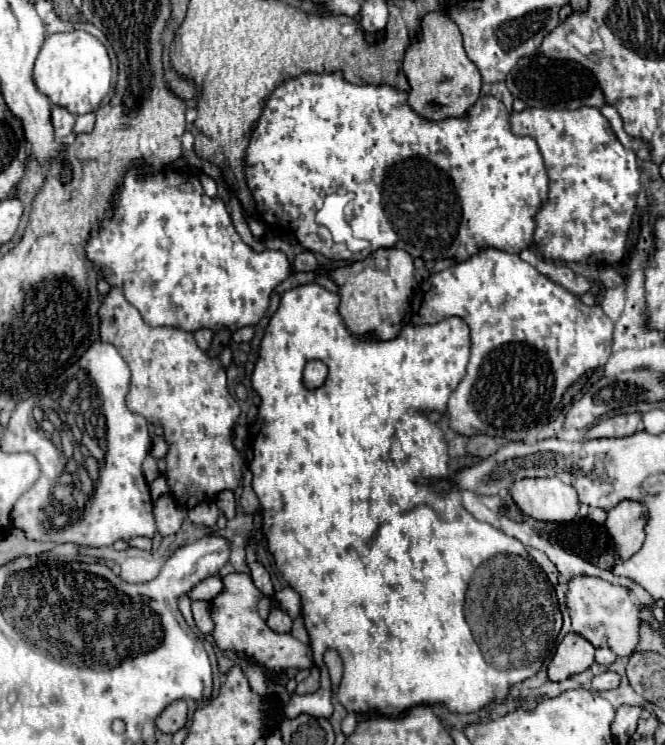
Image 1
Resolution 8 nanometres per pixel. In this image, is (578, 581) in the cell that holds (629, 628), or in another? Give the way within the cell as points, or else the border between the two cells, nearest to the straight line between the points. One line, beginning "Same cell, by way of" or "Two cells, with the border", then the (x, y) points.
Same cell, by way of (609, 621)

